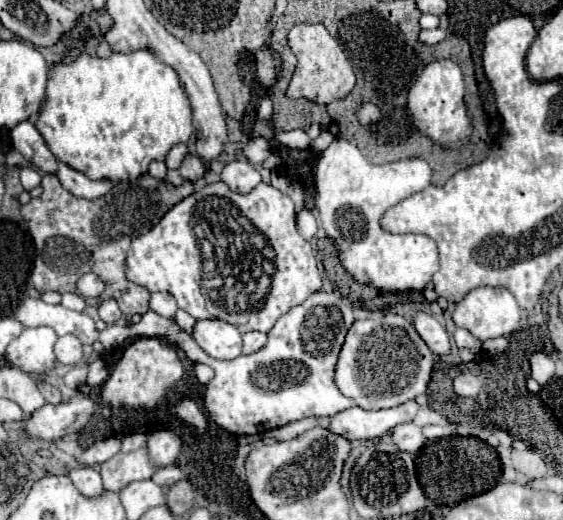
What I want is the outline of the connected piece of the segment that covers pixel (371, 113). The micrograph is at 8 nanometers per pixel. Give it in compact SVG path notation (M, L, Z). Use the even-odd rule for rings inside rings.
M363 104L359 110L357 110L357 116L359 116L359 120L361 122L373 122L373 120L377 120L379 116L381 116L381 112L379 112L379 108L375 106L375 104Z

